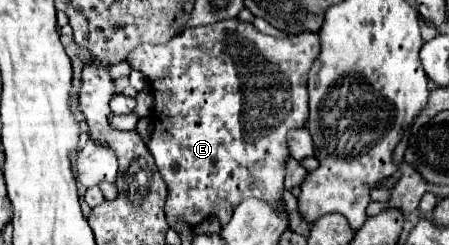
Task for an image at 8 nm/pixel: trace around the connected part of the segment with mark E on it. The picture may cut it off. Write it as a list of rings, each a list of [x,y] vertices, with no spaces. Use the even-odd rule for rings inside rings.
[[[237,18],[213,26],[187,28],[165,46],[141,44],[127,56],[127,64],[139,70],[153,88],[153,134],[147,148],[169,190],[165,216],[171,228],[177,222],[195,228],[211,218],[217,218],[225,226],[235,206],[245,198],[277,198],[283,192],[285,164],[289,158],[287,134],[307,124],[307,74],[317,56],[317,32],[273,38],[261,34],[251,22]],[[253,46],[269,64],[253,64]]]

